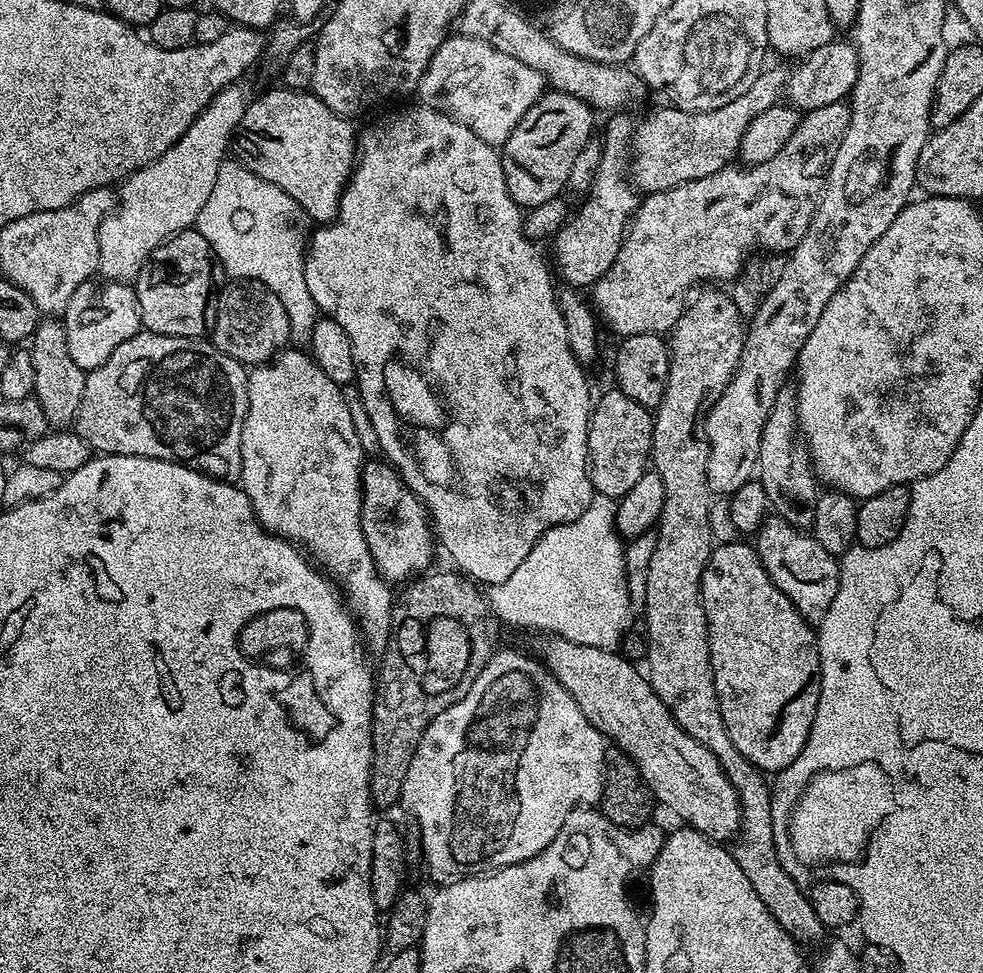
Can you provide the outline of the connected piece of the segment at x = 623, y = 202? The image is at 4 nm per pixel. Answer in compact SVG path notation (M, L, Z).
M612 114L607 117L608 125L605 126L604 132L602 131L602 139L604 141L602 162L600 163L600 169L596 172L596 179L590 185L592 197L581 206L580 213L577 216L575 213L571 219L562 225L560 231L554 237L554 243L556 243L556 264L554 260L554 268L558 276L558 271L560 271L560 276L564 279L563 283L567 287L577 290L588 290L591 289L592 285L600 281L602 274L606 274L606 270L610 270L610 266L614 266L624 241L624 236L628 233L628 226L632 222L632 217L636 214L638 192L631 183L626 182L625 172L626 161L632 152L632 142L633 137L636 135L637 121L635 119L631 120L628 116L631 115Z

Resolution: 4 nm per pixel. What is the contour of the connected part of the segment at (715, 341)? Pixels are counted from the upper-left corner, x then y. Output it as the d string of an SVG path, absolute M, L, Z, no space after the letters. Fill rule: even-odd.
M712 286L709 292L704 292L696 301L684 309L678 322L670 333L670 374L666 382L666 390L662 402L654 410L652 422L652 455L650 464L654 471L661 476L662 486L665 487L665 504L662 506L661 516L655 525L656 549L648 556L648 569L644 572L644 624L648 627L646 635L646 679L652 689L662 698L666 710L674 714L674 722L690 734L722 766L726 778L730 778L730 786L738 794L740 803L740 830L735 837L734 855L738 866L742 866L742 874L750 878L750 886L758 893L758 898L766 902L766 910L774 914L774 918L791 934L792 939L801 945L816 940L826 932L824 924L818 922L818 914L814 914L809 893L804 892L796 885L796 880L784 869L780 856L776 853L776 828L772 825L772 792L768 789L765 773L753 766L749 760L730 742L730 734L726 730L726 722L722 722L722 710L718 702L718 694L712 677L712 659L708 645L708 619L700 601L700 579L706 570L706 562L710 558L714 541L710 522L713 519L712 499L714 493L708 485L708 434L705 422L708 421L708 412L718 402L718 398L726 390L732 375L736 373L738 362L742 358L742 346L746 331L745 321L742 319L738 306L734 306L731 295L727 291L719 292L719 287Z

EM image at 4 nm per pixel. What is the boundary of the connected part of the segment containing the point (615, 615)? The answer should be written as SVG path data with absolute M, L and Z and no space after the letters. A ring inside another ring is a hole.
M599 494L593 495L590 506L582 510L578 518L569 524L559 524L542 538L526 554L522 566L506 578L506 582L491 585L486 596L500 616L516 628L533 628L536 634L561 636L570 642L578 642L582 646L598 646L615 649L629 635L632 624L632 596L628 593L628 564L624 561L625 541L616 530L615 499Z

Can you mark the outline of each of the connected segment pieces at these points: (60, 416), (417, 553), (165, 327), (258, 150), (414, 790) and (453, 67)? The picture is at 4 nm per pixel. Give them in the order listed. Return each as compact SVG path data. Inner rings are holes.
M56 318L41 319L32 335L30 351L34 362L34 395L42 406L42 414L46 414L53 429L67 429L75 421L76 412L80 409L86 372L78 366L78 362L74 362L74 358L70 358L63 323Z
M380 458L363 465L360 482L364 490L362 530L380 575L389 582L408 582L427 573L433 567L434 533L424 503L404 485L395 467Z
M199 234L171 236L167 244L158 246L158 250L154 250L152 259L144 263L143 270L135 278L134 287L138 298L141 325L147 331L158 332L162 336L196 338L207 333L210 328L210 301L218 288L215 271L217 272L214 267L214 257L206 238L202 238Z
M277 86L269 92L249 103L246 114L242 118L234 137L234 156L239 163L244 164L258 178L278 186L304 212L309 221L317 220L317 225L323 226L332 223L340 210L340 199L344 187L358 163L358 132L352 129L353 121L340 116L326 102L322 102L310 90L296 92L293 88Z
M493 651L486 662L482 674L474 678L470 690L458 702L451 704L438 718L430 722L430 726L422 734L418 742L418 750L414 754L414 762L410 762L410 770L406 770L406 782L402 782L399 803L416 819L416 828L420 831L420 848L424 851L424 860L428 863L428 872L437 876L440 882L449 878L479 876L485 872L494 872L497 868L505 868L518 862L526 862L534 858L562 830L562 822L581 806L596 806L600 803L600 795L604 793L604 769L606 767L606 741L595 726L586 722L586 714L578 710L578 702L554 678L552 673L531 655L523 656L520 652Z
M452 34L438 46L434 58L430 58L430 66L426 66L426 74L422 74L418 96L427 107L437 108L474 130L482 142L503 146L522 114L526 114L545 91L546 81L538 70L518 62L518 58L510 58L510 54L502 54L502 50L494 50L494 46L486 42Z

